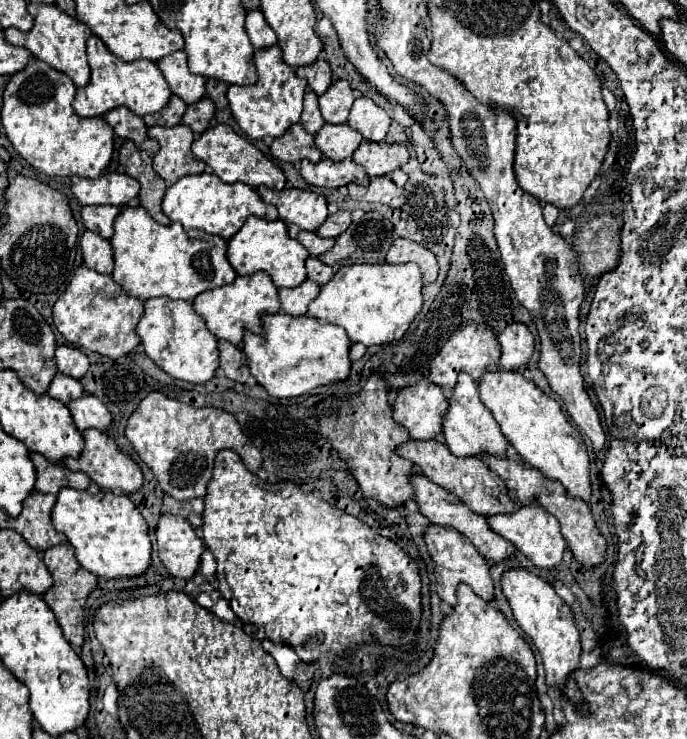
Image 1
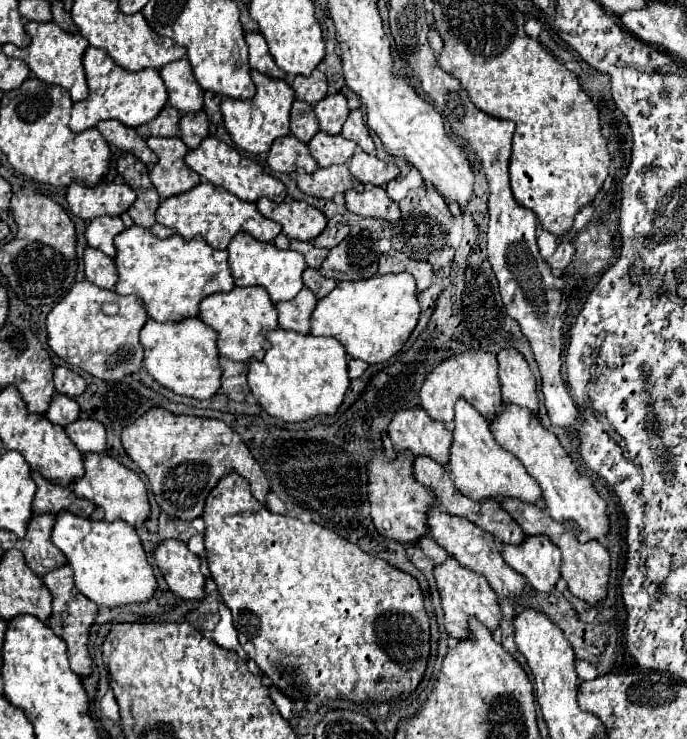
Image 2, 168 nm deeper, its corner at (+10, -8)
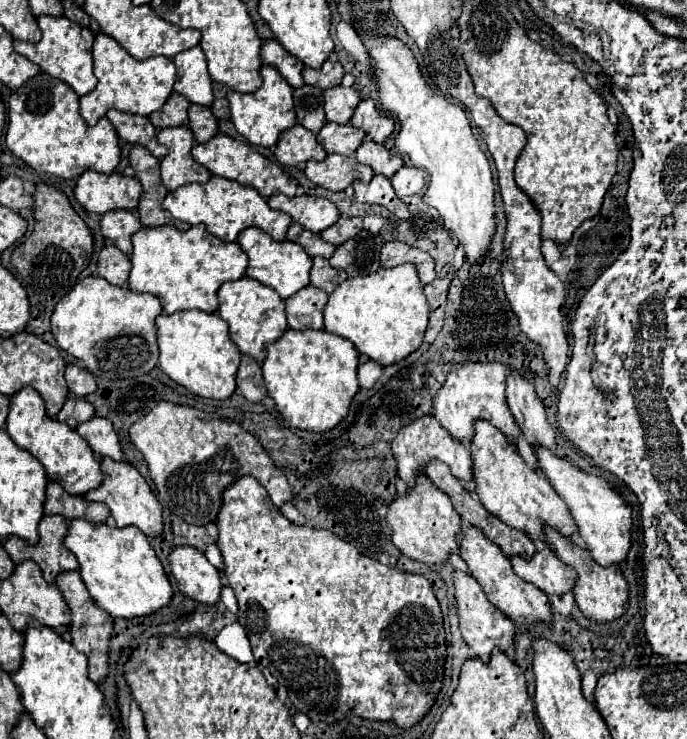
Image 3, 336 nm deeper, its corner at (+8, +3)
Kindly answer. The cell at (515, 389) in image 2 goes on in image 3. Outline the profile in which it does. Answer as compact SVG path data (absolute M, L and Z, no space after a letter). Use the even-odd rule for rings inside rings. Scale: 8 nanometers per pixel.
M509 370L507 376L507 402L531 446L547 446L557 450L555 432L547 422L545 406L535 394L535 386L529 384L517 370Z

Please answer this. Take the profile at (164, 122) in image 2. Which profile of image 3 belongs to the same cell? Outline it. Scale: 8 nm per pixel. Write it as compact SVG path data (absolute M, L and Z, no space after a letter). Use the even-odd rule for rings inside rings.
M173 92L169 96L169 100L163 104L163 108L153 112L149 116L149 120L157 130L169 128L169 126L183 126L183 124L187 124L187 108L189 108L187 98Z

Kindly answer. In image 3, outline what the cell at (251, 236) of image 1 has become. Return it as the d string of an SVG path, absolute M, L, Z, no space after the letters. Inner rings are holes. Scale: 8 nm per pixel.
M245 228L237 242L241 244L241 250L247 254L249 264L247 264L247 276L259 280L261 284L267 284L269 288L273 288L277 294L281 294L281 298L289 298L293 296L297 290L305 288L309 284L309 270L311 270L311 258L307 256L307 252L303 252L303 248L299 248L299 244L295 242L277 242L271 236L267 236L267 232L259 230L259 228Z

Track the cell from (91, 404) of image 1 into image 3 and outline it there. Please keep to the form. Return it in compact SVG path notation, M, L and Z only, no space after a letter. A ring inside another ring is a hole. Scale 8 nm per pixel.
M93 416L91 420L79 424L79 428L75 428L79 436L83 436L91 450L97 456L109 456L113 460L125 460L121 446L119 446L119 438L111 426L109 420L103 420L101 416Z

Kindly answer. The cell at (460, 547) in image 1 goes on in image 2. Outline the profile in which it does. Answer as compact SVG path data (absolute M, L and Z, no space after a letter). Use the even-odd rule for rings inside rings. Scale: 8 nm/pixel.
M447 557L447 561L439 567L435 567L435 579L437 579L437 589L441 593L441 603L445 611L445 627L451 637L465 641L471 639L473 633L469 631L469 619L475 617L479 619L489 631L495 631L501 623L501 609L499 609L499 599L495 591L485 583L481 575L475 571L471 573L465 567L459 567L459 563L453 557Z

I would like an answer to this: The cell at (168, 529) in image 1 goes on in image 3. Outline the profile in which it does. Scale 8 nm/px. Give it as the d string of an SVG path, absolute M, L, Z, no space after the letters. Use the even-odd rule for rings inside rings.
M173 546L167 556L177 588L191 600L203 604L217 604L221 594L219 570L193 546Z

